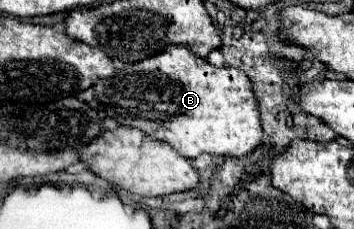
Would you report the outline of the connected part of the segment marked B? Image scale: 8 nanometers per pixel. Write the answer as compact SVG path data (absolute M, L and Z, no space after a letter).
M168 47L156 57L116 71L112 79L98 81L94 89L96 99L104 105L106 115L114 117L120 125L138 127L152 139L170 143L184 157L196 159L202 153L242 157L252 153L264 137L256 95L252 95L252 83L244 71L234 67L214 67L206 59L188 51L188 47Z

